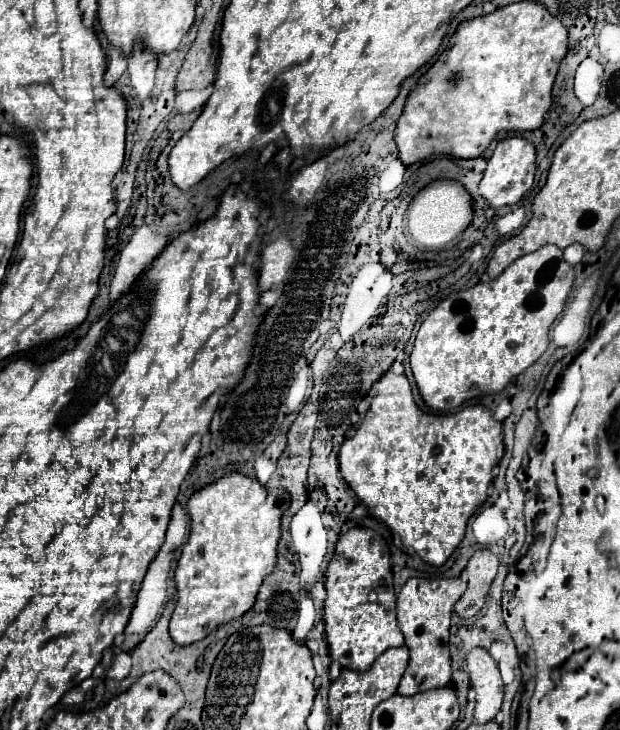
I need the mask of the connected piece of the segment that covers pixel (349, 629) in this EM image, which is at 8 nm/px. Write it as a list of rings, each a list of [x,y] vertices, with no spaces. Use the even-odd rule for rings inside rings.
[[[352,528],[342,534],[336,542],[336,556],[328,564],[324,586],[328,598],[324,602],[324,624],[332,658],[336,658],[344,668],[352,670],[368,670],[372,662],[388,648],[402,646],[404,634],[398,628],[396,620],[396,594],[392,584],[392,566],[390,566],[390,550],[380,534],[370,528]]]

